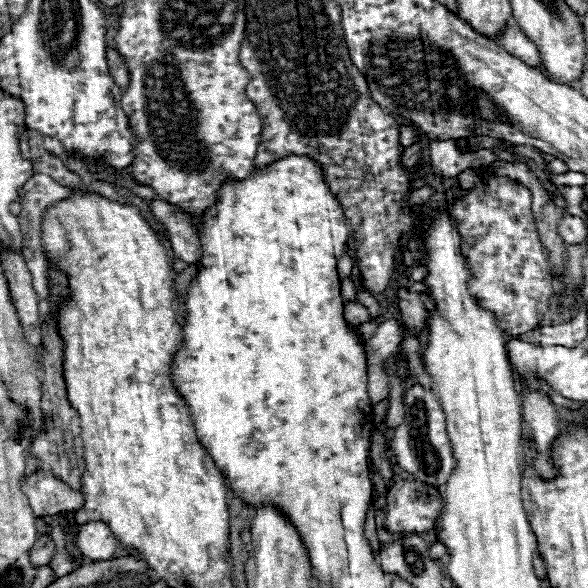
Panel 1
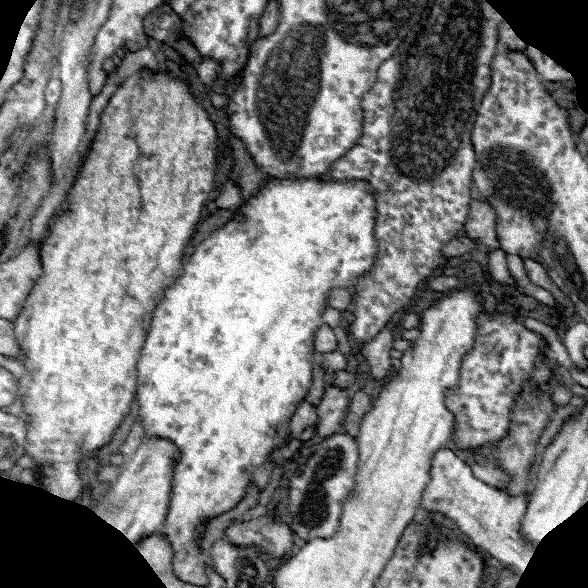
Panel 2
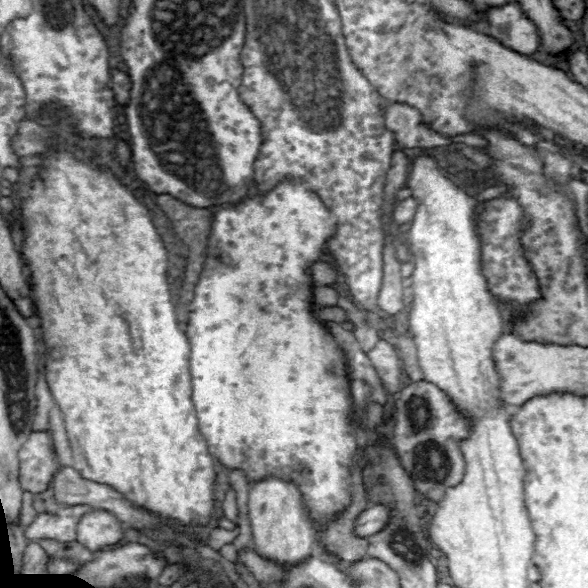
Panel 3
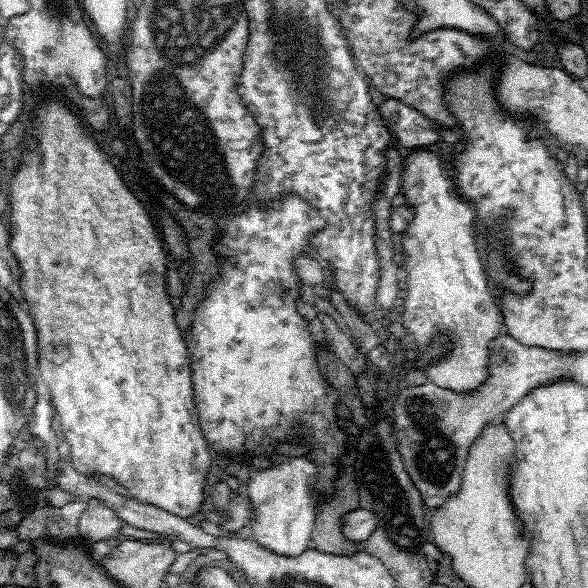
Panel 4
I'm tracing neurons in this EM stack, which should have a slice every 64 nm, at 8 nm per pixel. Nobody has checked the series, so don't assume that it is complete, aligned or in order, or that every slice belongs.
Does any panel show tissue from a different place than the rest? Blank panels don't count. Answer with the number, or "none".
none

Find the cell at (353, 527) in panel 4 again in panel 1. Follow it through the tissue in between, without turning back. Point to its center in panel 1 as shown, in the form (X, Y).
(413, 507)

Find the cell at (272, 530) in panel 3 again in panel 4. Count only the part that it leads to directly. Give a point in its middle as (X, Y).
(283, 495)

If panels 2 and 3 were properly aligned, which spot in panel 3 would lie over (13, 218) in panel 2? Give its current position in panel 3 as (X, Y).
(18, 386)

